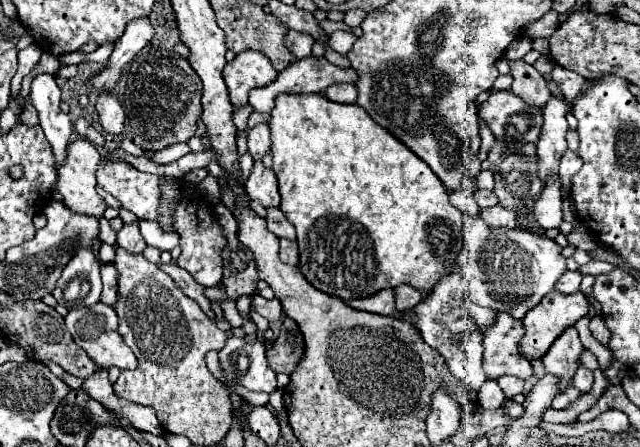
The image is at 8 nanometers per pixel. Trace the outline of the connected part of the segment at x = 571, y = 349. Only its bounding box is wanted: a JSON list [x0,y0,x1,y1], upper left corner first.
[543,326,583,390]

